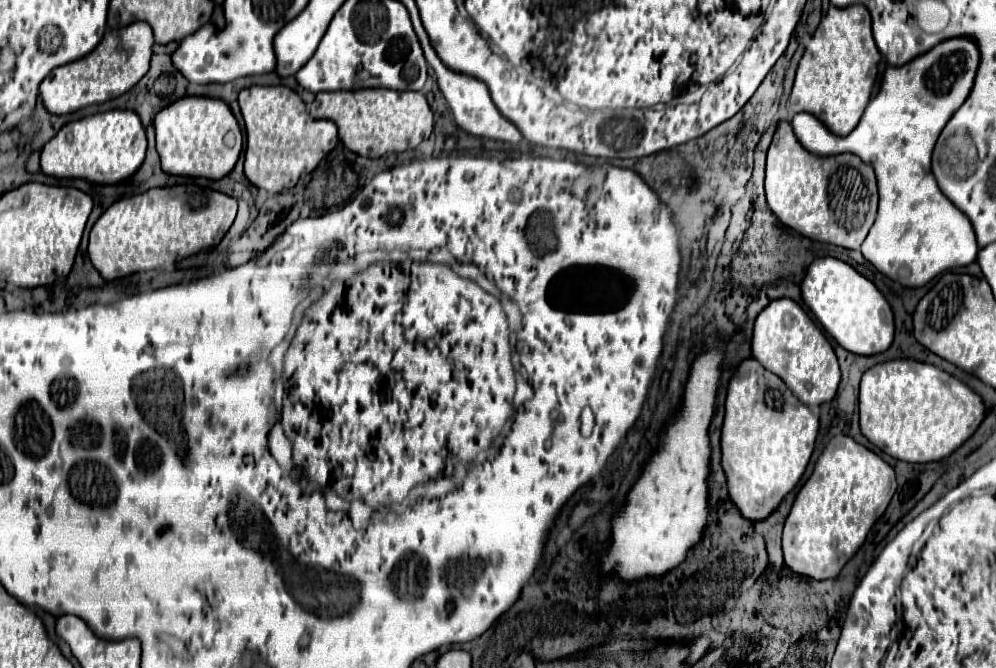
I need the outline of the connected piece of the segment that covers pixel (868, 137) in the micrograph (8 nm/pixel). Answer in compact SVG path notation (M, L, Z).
M950 38L934 46L930 52L914 58L912 62L904 66L890 66L880 82L880 92L868 102L860 124L856 126L854 132L848 136L840 138L830 134L822 122L806 112L796 114L792 120L794 134L798 142L812 154L816 156L836 156L842 152L852 152L862 162L872 164L878 180L878 190L880 190L880 204L878 204L878 216L874 226L870 228L870 234L866 236L862 244L862 254L868 262L876 266L884 276L890 280L908 286L908 288L920 288L928 284L932 278L936 278L940 272L956 266L968 266L970 262L976 260L978 254L978 244L976 244L976 234L972 228L972 222L962 210L958 210L938 188L936 178L930 168L930 156L934 150L934 144L946 126L946 122L952 118L952 114L962 106L962 102L968 98L976 68L980 62L980 52L976 44L968 38Z

